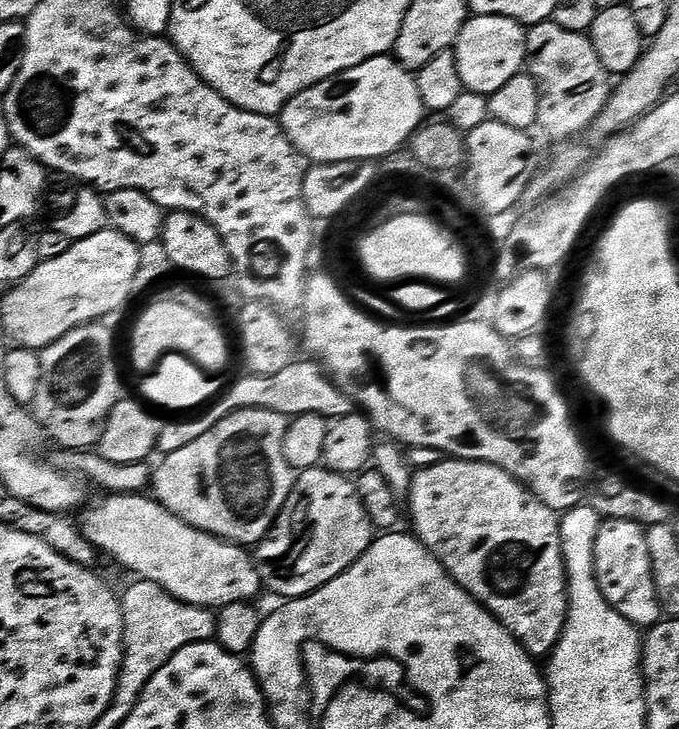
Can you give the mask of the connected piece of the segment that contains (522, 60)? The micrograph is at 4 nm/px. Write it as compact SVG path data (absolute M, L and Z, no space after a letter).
M473 15L462 26L456 39L455 54L458 62L458 74L462 78L465 89L474 94L493 96L510 78L522 71L526 64L525 25L505 16Z

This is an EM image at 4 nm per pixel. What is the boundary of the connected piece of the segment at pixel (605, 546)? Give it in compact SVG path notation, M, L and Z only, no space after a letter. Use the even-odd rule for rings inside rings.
M605 519L594 542L594 570L606 602L610 602L610 606L614 606L614 610L618 610L626 622L641 630L660 623L662 613L650 566L650 550L646 546L646 528L643 525L628 520Z

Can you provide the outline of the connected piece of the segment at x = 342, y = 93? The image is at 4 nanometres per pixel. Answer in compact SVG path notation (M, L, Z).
M391 55L370 58L288 100L279 117L289 142L305 161L317 164L379 161L397 152L426 120L416 77Z

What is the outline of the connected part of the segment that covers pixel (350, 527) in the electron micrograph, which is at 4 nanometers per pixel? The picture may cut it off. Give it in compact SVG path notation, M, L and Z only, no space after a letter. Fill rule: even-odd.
M323 466L305 468L297 475L290 498L286 498L267 536L255 545L254 559L260 583L267 591L269 588L270 591L284 596L280 598L308 596L341 576L350 566L354 566L354 562L358 562L358 558L362 558L364 551L372 545L373 539L374 529L362 506L362 498L355 483L349 477L340 476Z

